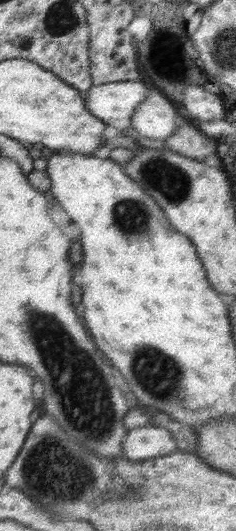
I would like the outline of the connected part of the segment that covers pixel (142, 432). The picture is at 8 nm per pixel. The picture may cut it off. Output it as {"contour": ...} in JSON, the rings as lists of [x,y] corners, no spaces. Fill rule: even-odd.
{"contour":[[[153,425],[129,429],[121,442],[124,458],[135,461],[167,456],[177,448],[169,429]]]}

